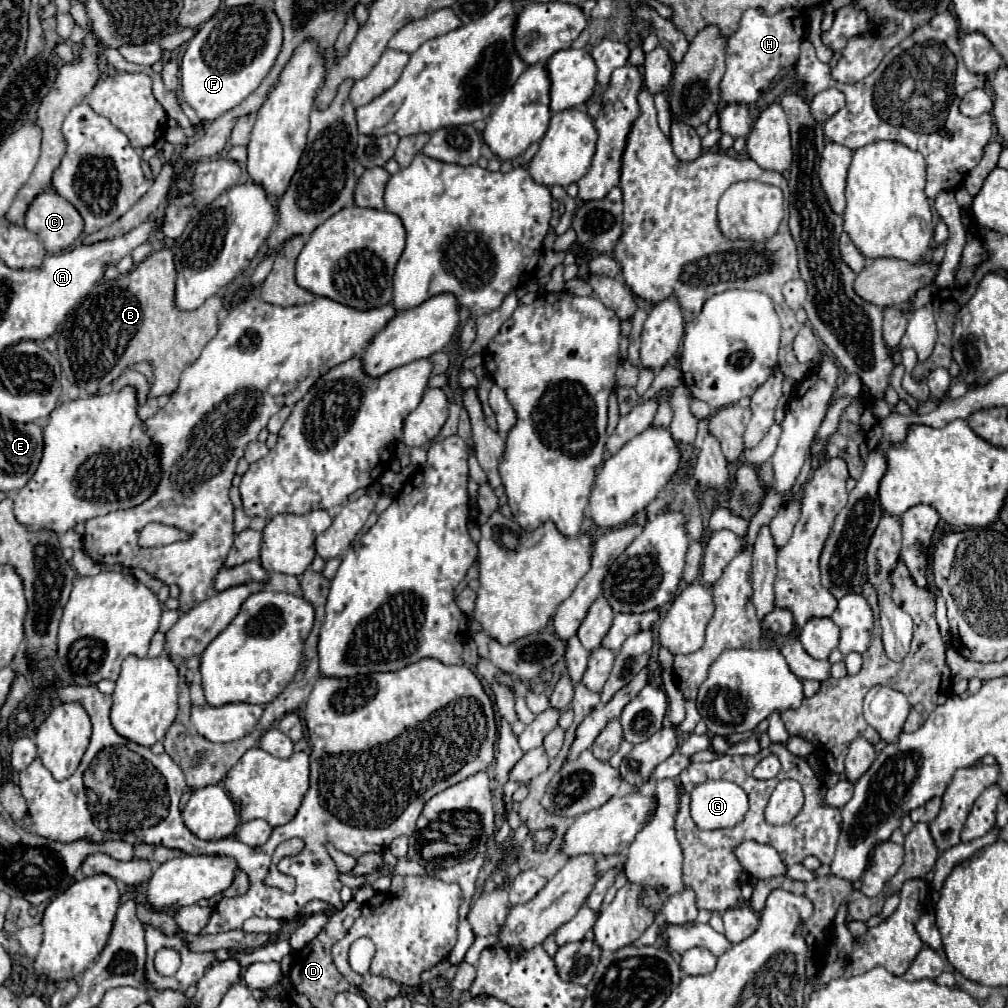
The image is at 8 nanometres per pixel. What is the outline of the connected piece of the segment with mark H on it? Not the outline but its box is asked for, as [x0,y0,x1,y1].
[720,10,804,104]

